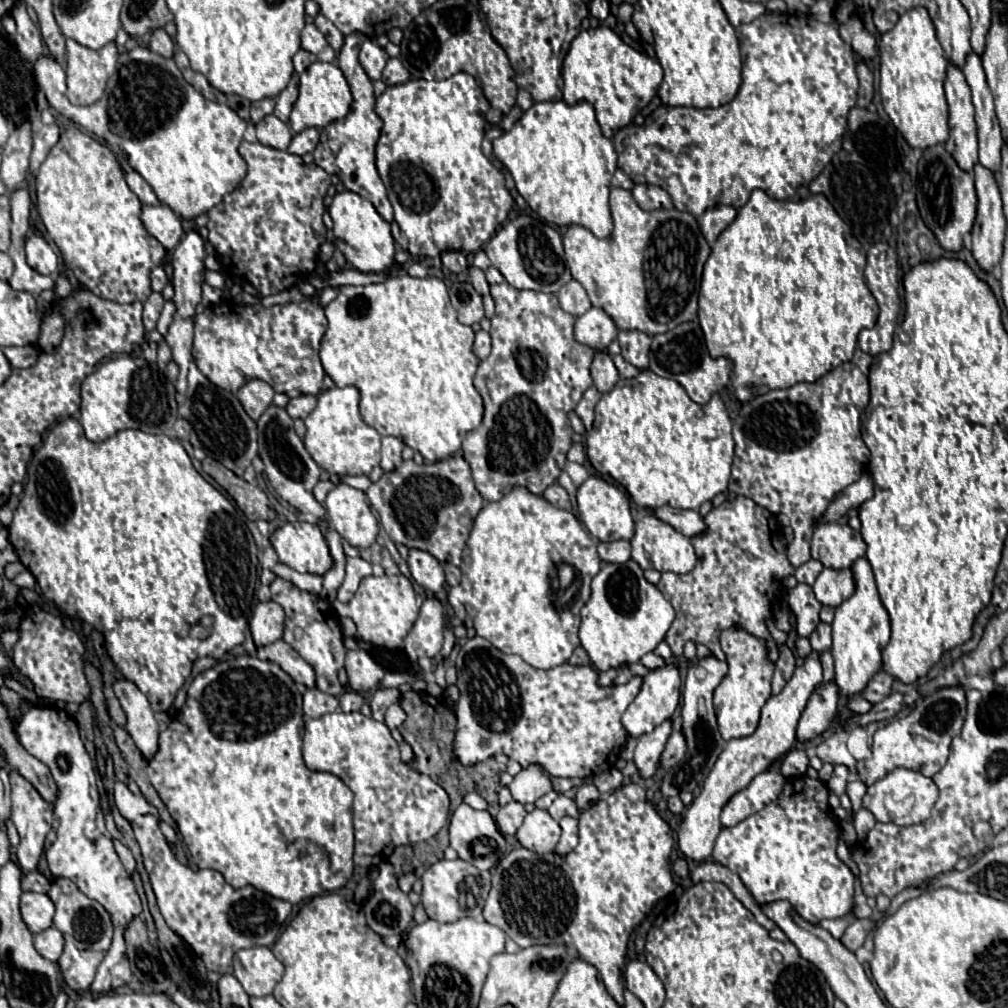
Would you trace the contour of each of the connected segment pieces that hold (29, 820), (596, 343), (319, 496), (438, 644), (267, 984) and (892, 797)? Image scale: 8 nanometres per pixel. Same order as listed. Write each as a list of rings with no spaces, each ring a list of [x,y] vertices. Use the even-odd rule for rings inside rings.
[[[11,769],[9,775],[11,775],[11,799],[13,799],[11,821],[15,823],[19,837],[21,837],[21,843],[17,847],[17,863],[25,871],[35,871],[39,857],[43,853],[45,835],[51,831],[51,825],[53,825],[53,805],[49,801],[45,801],[39,795],[39,791],[23,775],[19,775],[15,769]]]
[[[591,307],[575,321],[575,339],[595,351],[605,351],[617,335],[619,329],[613,319],[599,307]]]
[[[319,481],[319,483],[315,485],[315,489],[313,489],[315,499],[317,499],[319,503],[323,503],[325,497],[327,497],[327,493],[329,493],[333,487],[335,487],[335,483],[331,483],[331,481]]]
[[[435,597],[423,601],[419,619],[404,642],[404,651],[411,662],[425,656],[437,657],[443,647],[443,607]]]
[[[269,947],[241,949],[235,953],[235,977],[249,997],[271,995],[283,977],[283,965],[273,957]]]
[[[895,769],[885,779],[873,783],[867,789],[867,793],[863,797],[863,809],[871,811],[879,823],[917,825],[917,823],[923,823],[931,815],[937,795],[939,795],[939,791],[937,791],[937,785],[933,783],[933,779],[929,779],[921,773],[913,773],[909,769]]]

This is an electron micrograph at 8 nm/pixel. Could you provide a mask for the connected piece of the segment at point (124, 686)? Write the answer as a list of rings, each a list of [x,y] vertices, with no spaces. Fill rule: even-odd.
[[[123,679],[113,683],[113,693],[119,699],[125,715],[127,715],[127,733],[133,737],[135,745],[143,753],[145,759],[149,759],[157,751],[157,735],[159,725],[153,717],[153,711],[149,707],[147,697],[137,689],[135,683]]]

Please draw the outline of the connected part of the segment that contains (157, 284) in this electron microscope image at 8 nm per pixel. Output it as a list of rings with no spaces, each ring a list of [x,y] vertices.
[[[161,265],[155,267],[153,273],[151,273],[151,289],[153,289],[153,291],[163,291],[167,283],[169,283],[169,279],[167,279],[163,267],[161,267]]]

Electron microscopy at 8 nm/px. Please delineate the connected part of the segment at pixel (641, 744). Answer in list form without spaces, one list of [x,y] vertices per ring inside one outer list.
[[[665,721],[665,725],[659,725],[653,733],[647,733],[645,737],[637,739],[633,763],[637,765],[637,771],[643,779],[655,777],[669,735],[671,735],[671,721]]]

